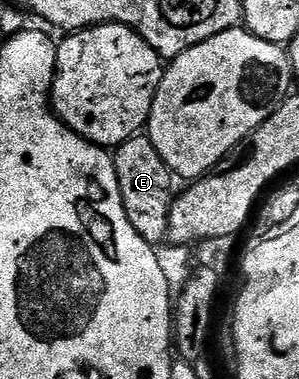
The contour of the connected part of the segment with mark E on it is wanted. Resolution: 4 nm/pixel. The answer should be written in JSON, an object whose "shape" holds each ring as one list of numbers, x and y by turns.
{"shape":[[136,136,125,140,114,148,113,157,117,184,121,188,121,200,125,204,125,216,129,216,129,224,133,224,133,228,137,228,137,232,146,242,159,244,159,241,167,238,169,212,173,201,173,189,171,190,173,175,170,168,165,164,165,160,161,160,161,152,157,152,157,148,147,136]]}

